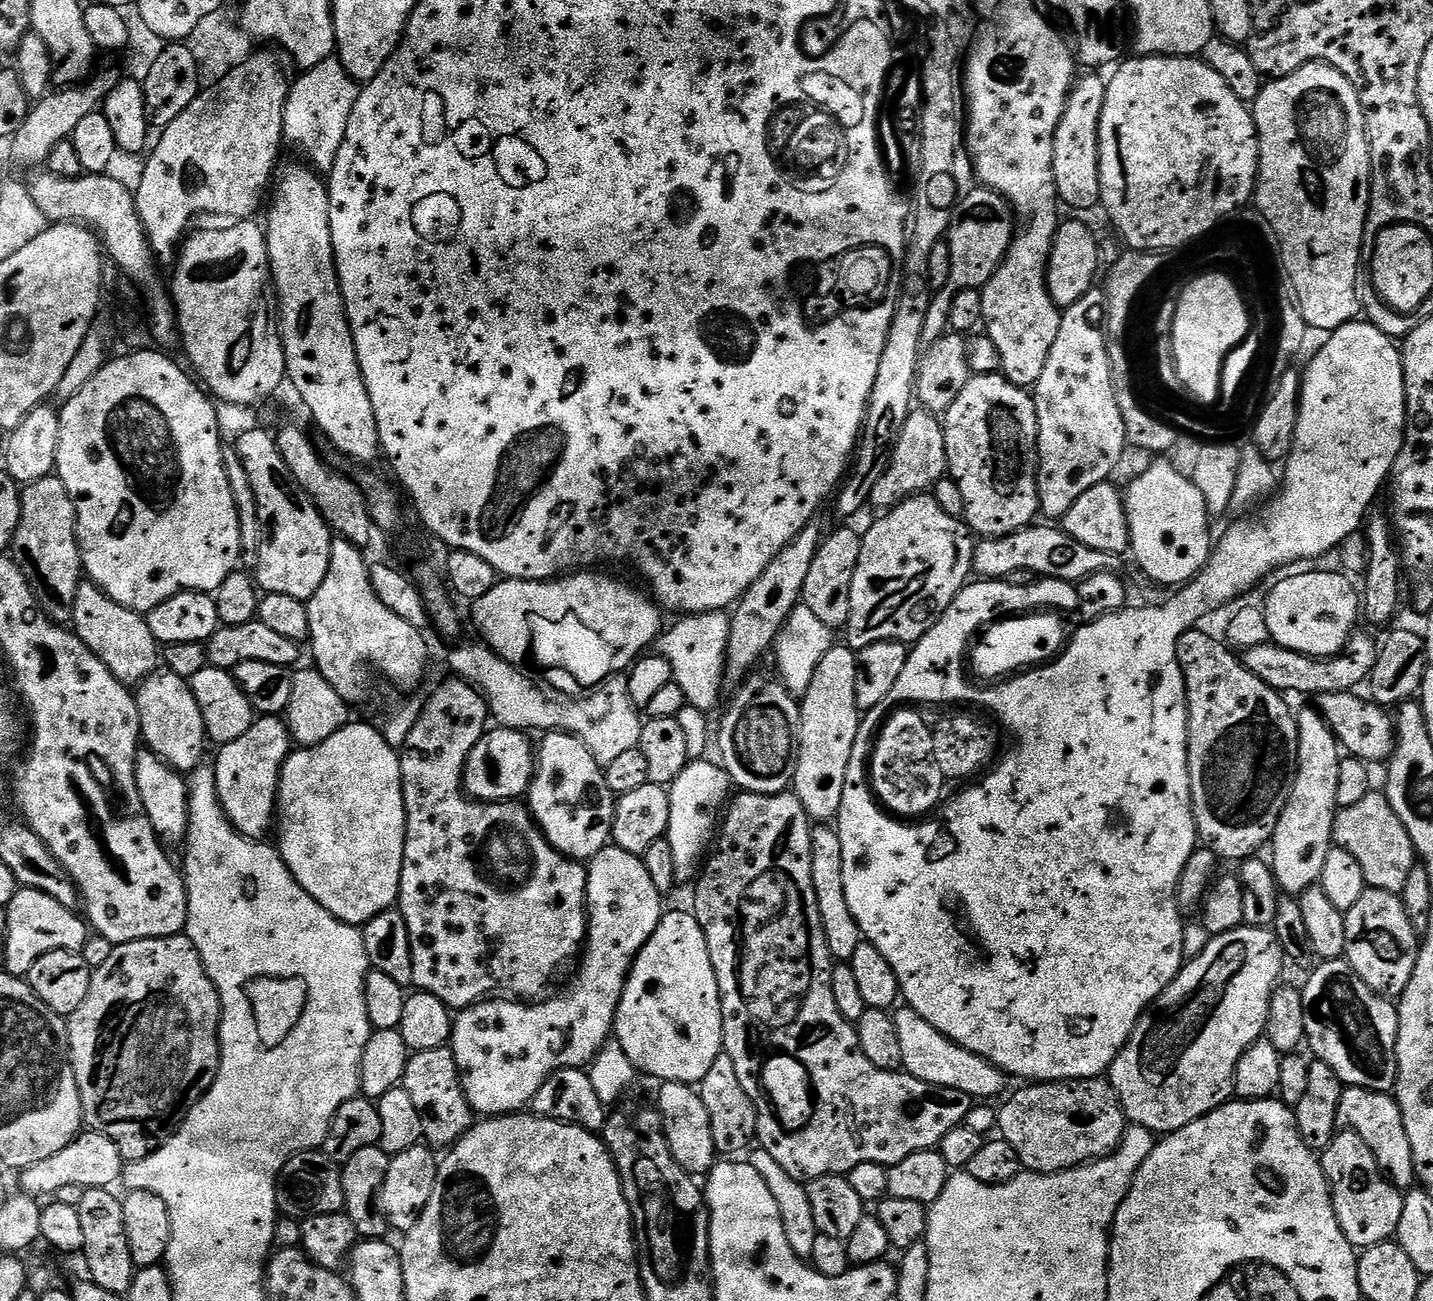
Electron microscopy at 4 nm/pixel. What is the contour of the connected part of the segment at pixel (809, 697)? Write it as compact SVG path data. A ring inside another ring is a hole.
M833 643L832 648L826 650L822 662L818 662L818 670L814 670L814 678L799 701L800 739L791 787L812 822L832 822L840 815L846 766L850 766L850 754L862 722L858 698L854 698L855 677L856 652L847 643Z

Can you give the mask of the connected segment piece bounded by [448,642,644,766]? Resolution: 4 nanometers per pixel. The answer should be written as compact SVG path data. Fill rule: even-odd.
M468 642L452 649L448 654L448 664L453 675L483 693L491 719L499 727L523 732L531 732L534 728L542 730L541 732L568 732L577 736L602 766L614 762L614 758L621 756L625 750L640 747L644 725L630 698L629 680L625 673L608 677L603 684L585 695L588 696L586 698L558 703L548 700L526 677L529 675L513 667L483 643Z

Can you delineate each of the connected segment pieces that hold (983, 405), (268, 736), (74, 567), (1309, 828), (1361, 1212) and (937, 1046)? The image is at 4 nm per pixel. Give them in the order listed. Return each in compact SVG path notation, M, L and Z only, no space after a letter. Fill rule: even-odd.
M1002 374L990 376L973 375L972 379L966 382L962 394L958 394L957 400L954 401L954 406L950 406L950 410L943 413L942 423L944 425L944 437L946 438L947 475L958 486L958 490L962 490L962 498L966 498L963 519L969 529L977 537L991 538L994 536L1009 536L1029 527L1035 521L1032 519L1041 515L1040 503L1038 502L1038 482L1036 481L1036 431L1038 430L1038 422L1036 421L1035 399L1025 389L1009 382Z
M260 716L255 724L234 742L223 745L214 761L216 789L228 821L240 835L257 842L263 841L268 831L273 831L276 810L276 791L280 788L280 771L294 741L283 719Z
M53 474L23 485L20 521L12 539L11 560L20 567L40 608L56 624L72 622L72 603L82 583L80 539L76 536L76 504L60 477Z
M1309 706L1295 713L1298 726L1298 762L1294 786L1290 790L1290 798L1282 810L1282 818L1278 818L1278 826L1270 841L1272 856L1270 863L1272 873L1276 875L1276 884L1281 893L1298 898L1306 890L1317 887L1320 883L1322 865L1326 863L1326 854L1334 847L1332 843L1332 827L1338 811L1336 795L1338 794L1338 766L1342 759L1342 749L1339 740L1324 721L1323 716L1315 707Z
M1337 1131L1330 1146L1320 1156L1320 1165L1328 1179L1328 1189L1332 1192L1334 1210L1342 1226L1342 1234L1346 1234L1352 1247L1363 1250L1376 1244L1389 1243L1395 1237L1398 1222L1402 1218L1404 1196L1401 1189L1380 1169L1374 1154L1370 1154L1370 1146L1362 1142L1357 1132Z
M900 1006L891 1013L894 1030L898 1030L898 1046L902 1049L902 1068L908 1075L926 1082L930 1086L962 1090L962 1094L972 1097L976 1102L992 1102L1004 1088L1006 1074L995 1068L989 1060L958 1046L946 1038L922 1014L913 1008Z

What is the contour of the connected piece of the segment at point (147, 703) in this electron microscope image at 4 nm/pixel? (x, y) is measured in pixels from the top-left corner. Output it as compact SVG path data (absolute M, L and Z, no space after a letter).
M157 670L139 684L134 695L140 719L140 735L146 747L181 774L190 774L201 767L206 737L202 710L198 710L198 702L194 702L191 683L178 678L178 674L173 672Z

